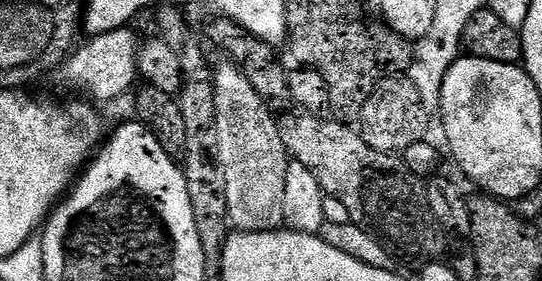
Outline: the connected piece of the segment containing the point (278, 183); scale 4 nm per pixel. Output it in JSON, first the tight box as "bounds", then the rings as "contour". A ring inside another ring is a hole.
{"bounds":[215,65,289,231],"contour":[[[238,65],[215,66],[215,111],[217,112],[217,136],[221,140],[221,168],[225,168],[225,196],[227,197],[227,217],[236,231],[277,230],[284,225],[285,182],[289,155],[283,138],[279,135],[276,115],[271,115],[272,107],[249,84]]]}

